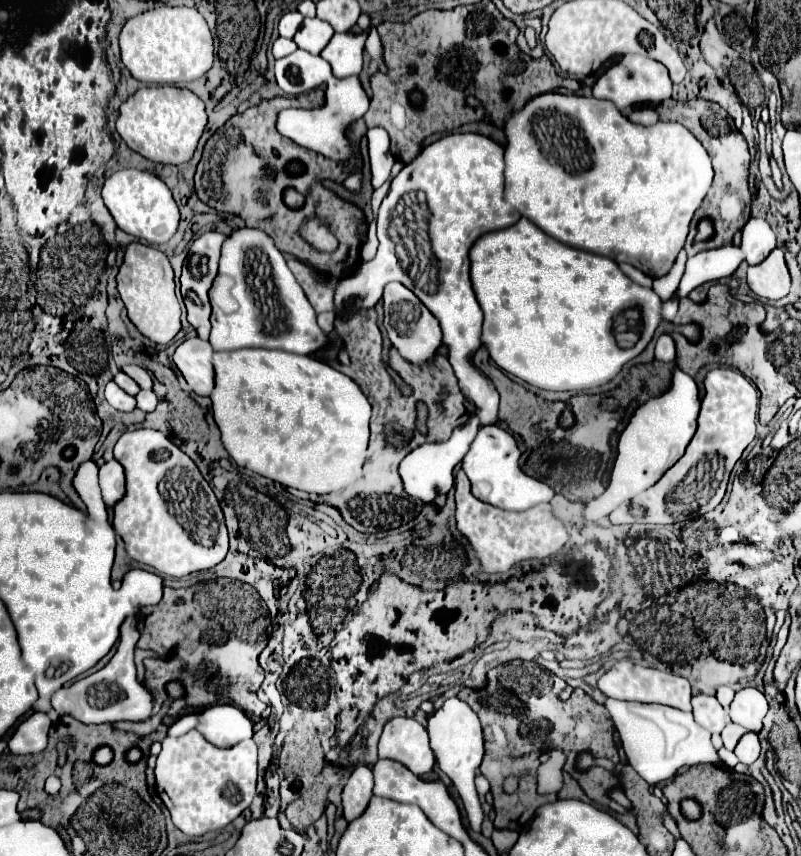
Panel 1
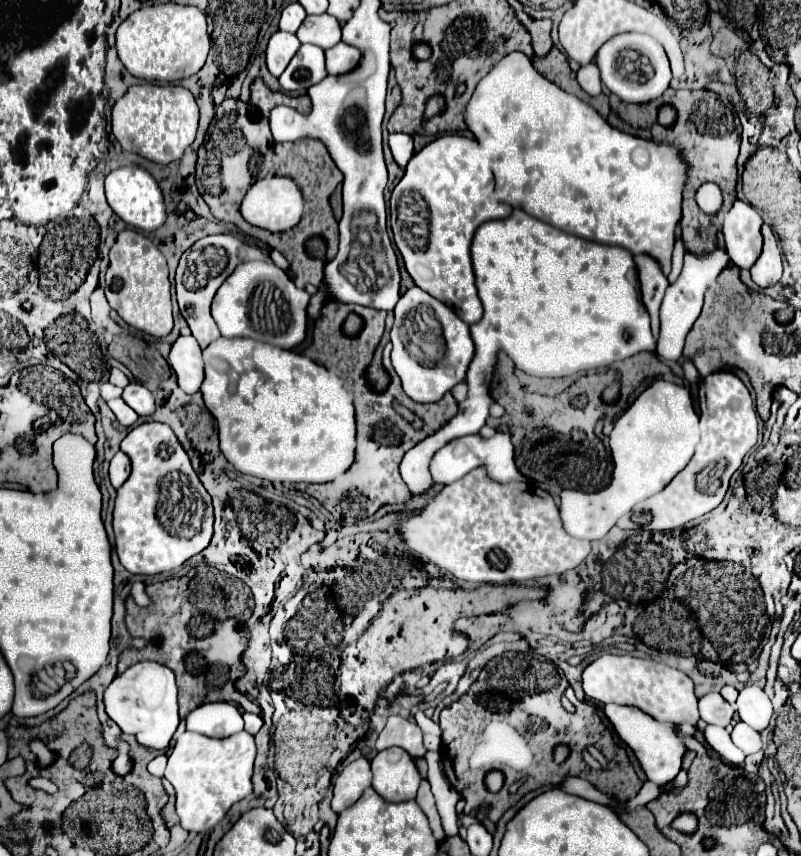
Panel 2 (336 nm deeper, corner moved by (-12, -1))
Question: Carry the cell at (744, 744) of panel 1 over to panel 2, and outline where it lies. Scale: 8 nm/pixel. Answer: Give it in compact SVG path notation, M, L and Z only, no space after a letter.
M739 721L733 727L731 738L736 746L741 747L741 750L745 751L745 755L757 753L763 747L761 735L742 721Z

